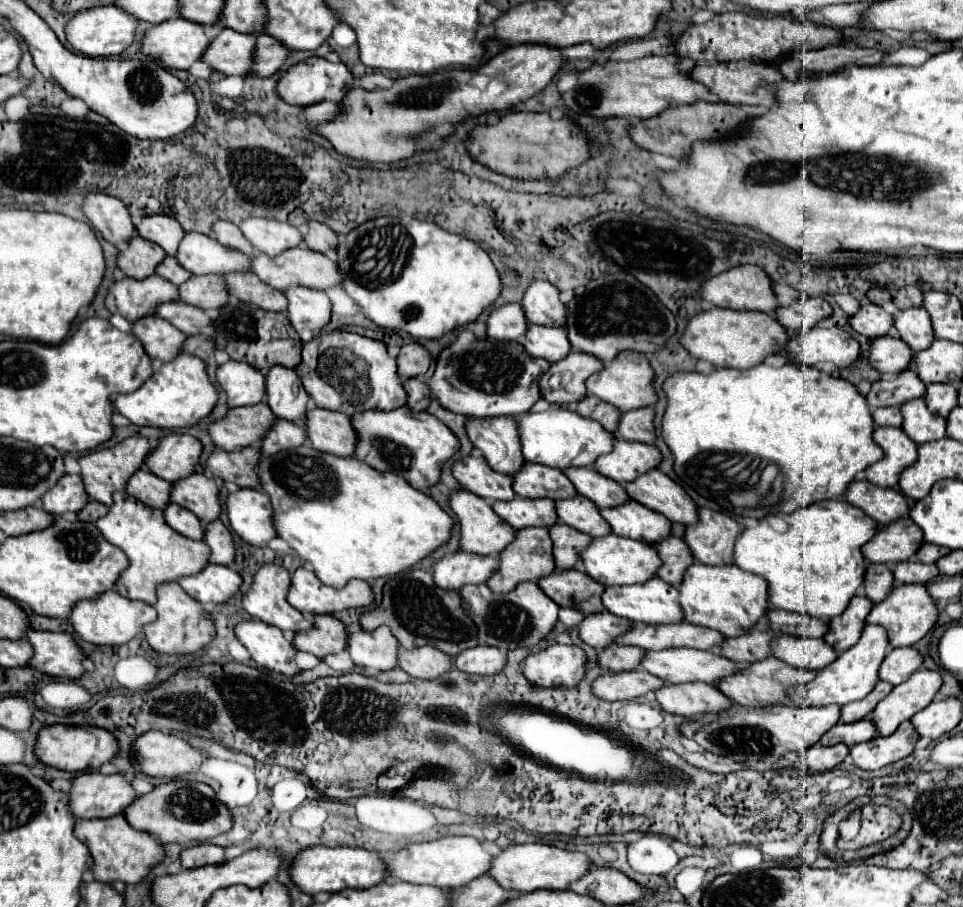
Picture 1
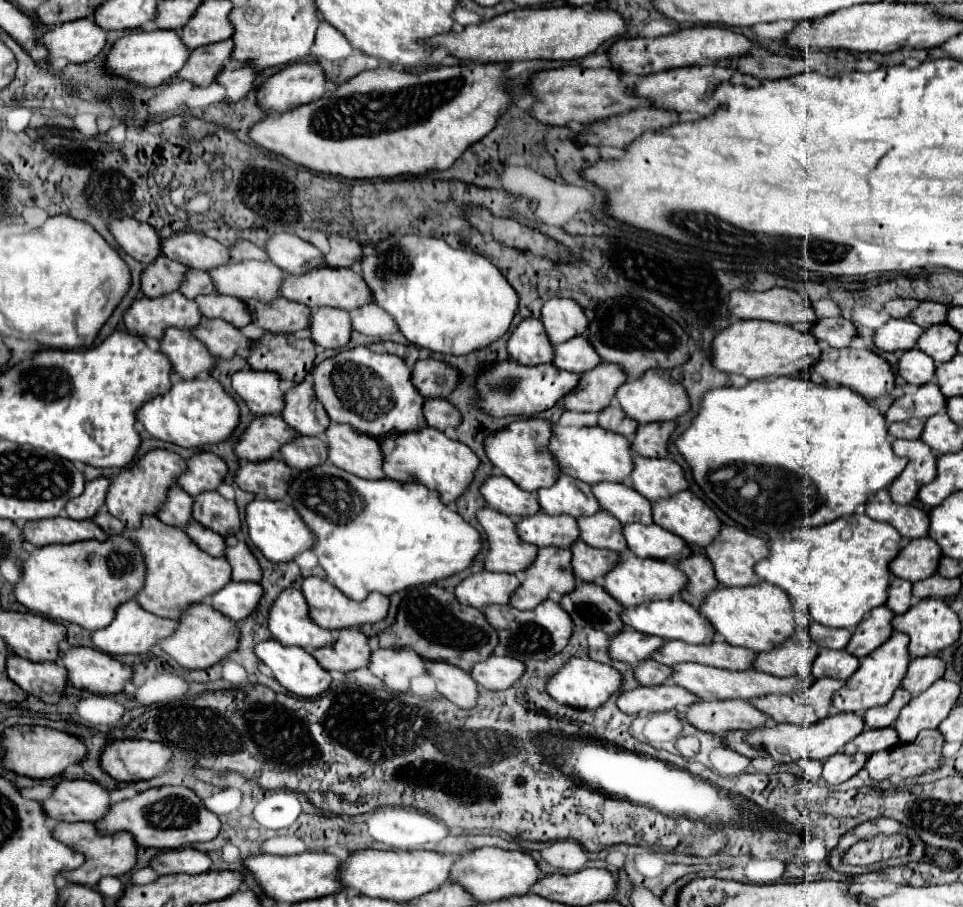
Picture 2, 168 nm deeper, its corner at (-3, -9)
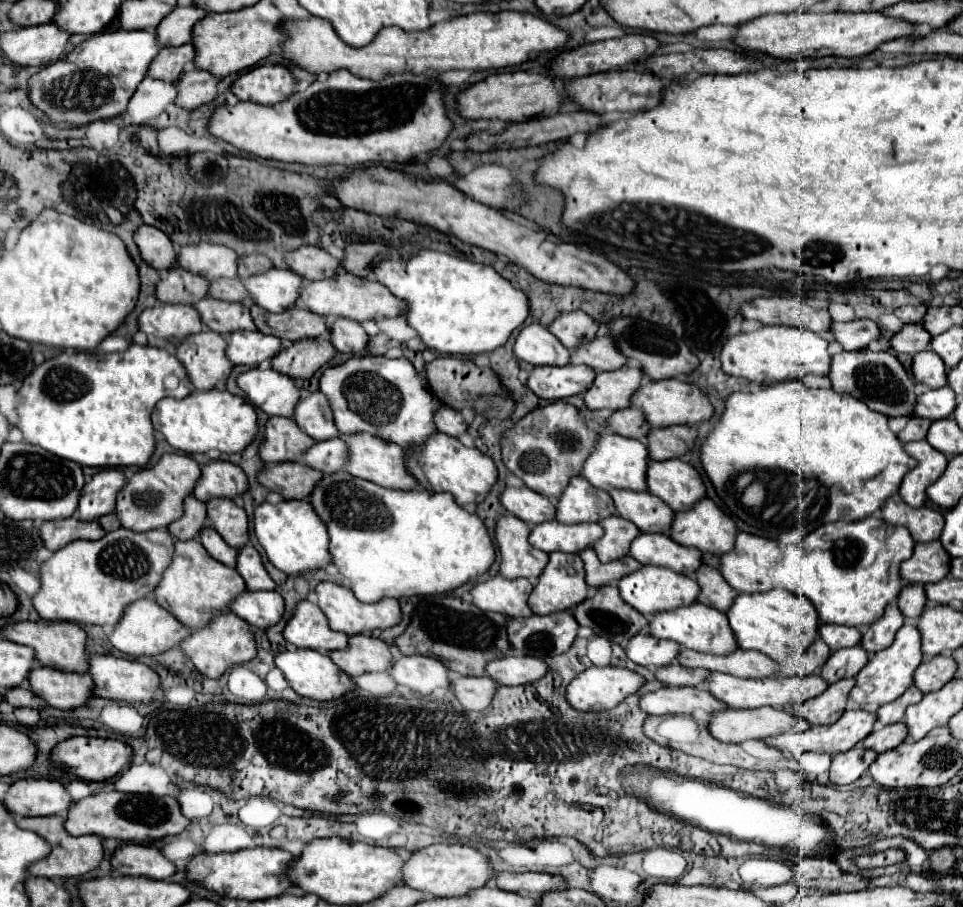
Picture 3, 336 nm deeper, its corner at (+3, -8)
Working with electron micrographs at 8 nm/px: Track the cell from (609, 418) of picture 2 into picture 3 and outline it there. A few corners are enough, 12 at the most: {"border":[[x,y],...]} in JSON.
{"border":[[632,406],[616,410],[608,426],[620,436],[644,440],[650,424]]}

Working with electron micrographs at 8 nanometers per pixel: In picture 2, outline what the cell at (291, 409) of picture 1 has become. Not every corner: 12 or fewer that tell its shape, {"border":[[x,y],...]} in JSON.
{"border":[[312,377],[292,387],[282,411],[300,435],[320,437],[330,419]]}

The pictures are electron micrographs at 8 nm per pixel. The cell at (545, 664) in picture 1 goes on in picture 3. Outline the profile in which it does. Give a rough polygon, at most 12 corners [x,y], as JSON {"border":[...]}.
{"border":[[590,666],[566,686],[576,710],[614,708],[642,686],[626,668]]}

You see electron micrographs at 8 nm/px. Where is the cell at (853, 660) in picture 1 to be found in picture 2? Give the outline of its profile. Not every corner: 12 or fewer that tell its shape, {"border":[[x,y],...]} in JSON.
{"border":[[894,633],[834,695],[838,711],[886,705],[908,671]]}

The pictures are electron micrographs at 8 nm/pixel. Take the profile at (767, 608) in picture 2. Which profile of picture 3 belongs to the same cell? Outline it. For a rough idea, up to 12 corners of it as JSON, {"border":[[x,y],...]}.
{"border":[[738,594],[726,618],[740,648],[776,662],[818,634],[810,600]]}

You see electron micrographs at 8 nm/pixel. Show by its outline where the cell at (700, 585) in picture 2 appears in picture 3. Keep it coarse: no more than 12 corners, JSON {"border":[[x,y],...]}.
{"border":[[716,568],[696,570],[700,594],[696,602],[722,612],[734,600]]}

